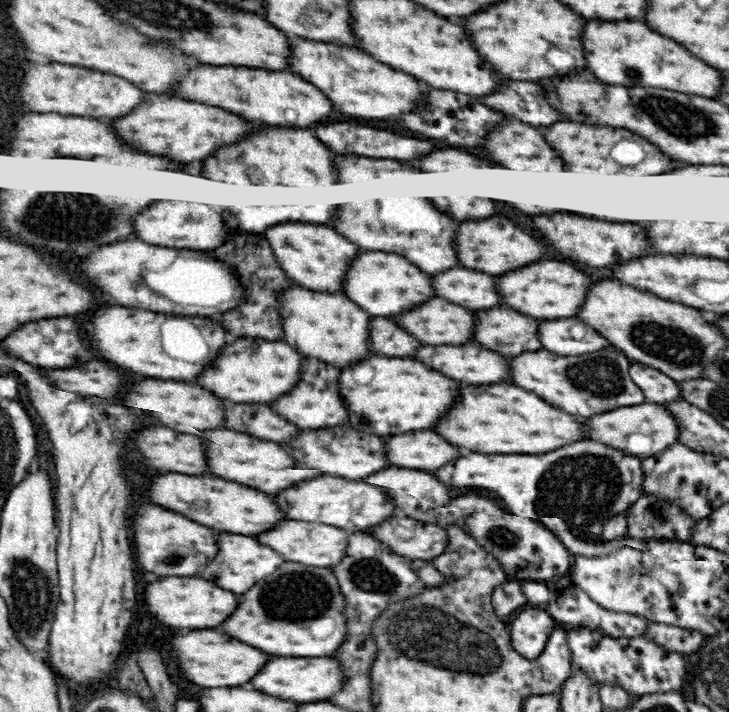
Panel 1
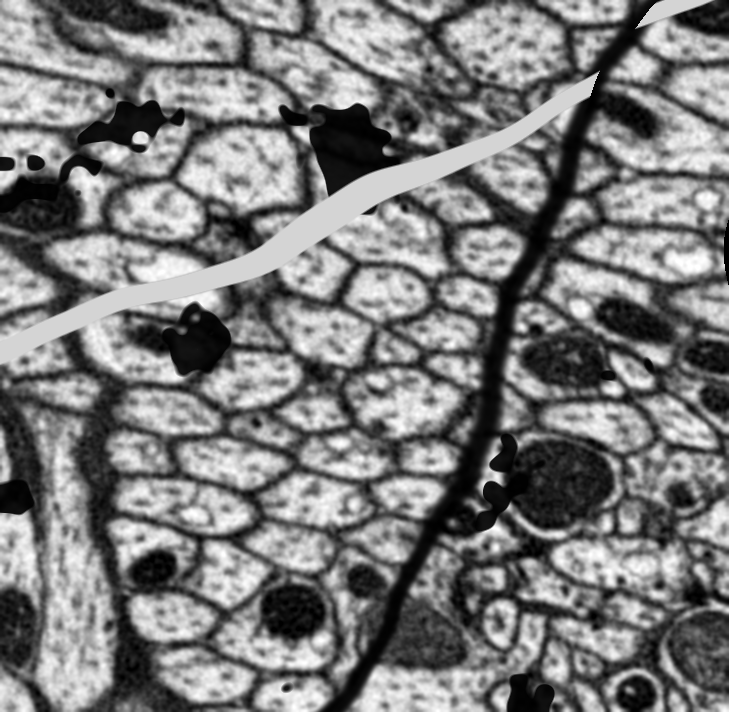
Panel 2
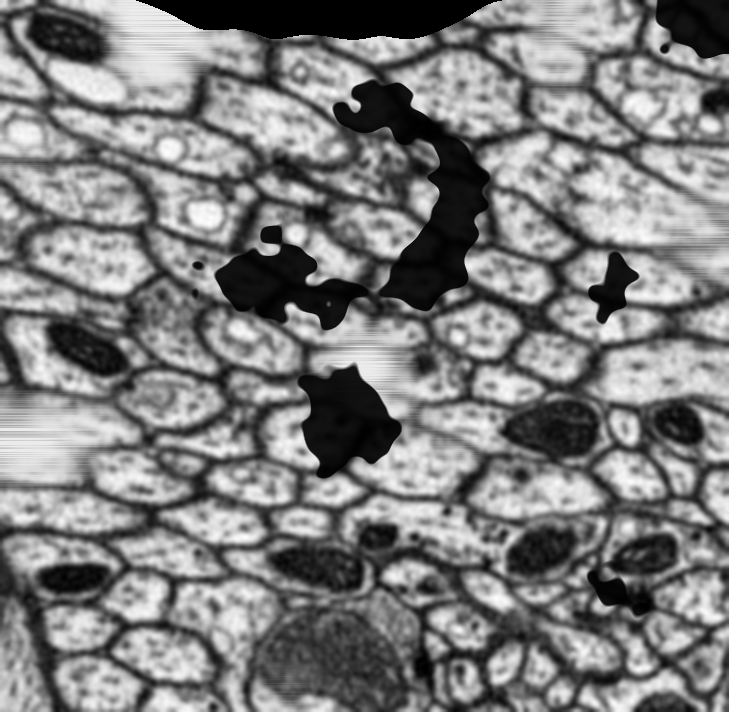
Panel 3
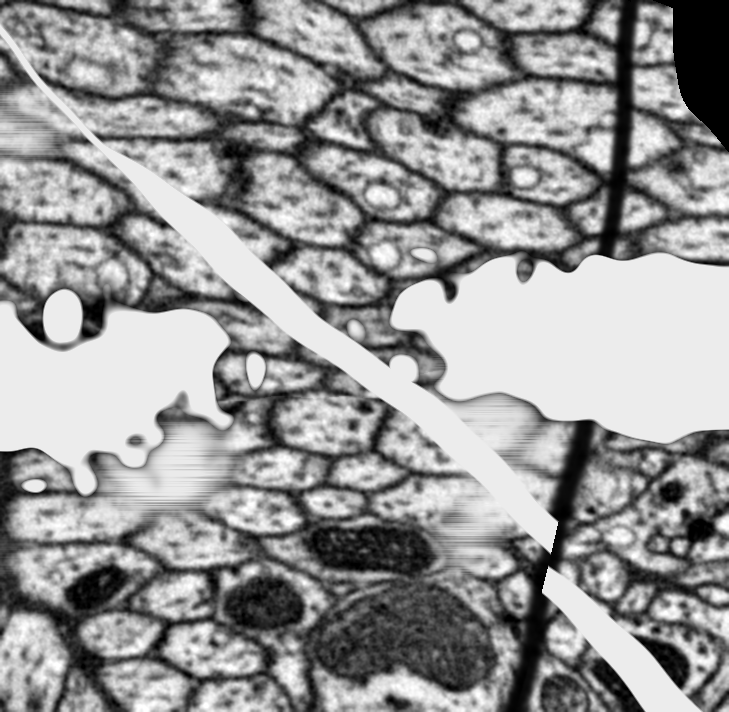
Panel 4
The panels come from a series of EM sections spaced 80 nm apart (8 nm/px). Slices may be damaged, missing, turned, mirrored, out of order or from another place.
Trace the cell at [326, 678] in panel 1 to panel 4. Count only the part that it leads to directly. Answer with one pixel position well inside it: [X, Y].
[239, 705]

